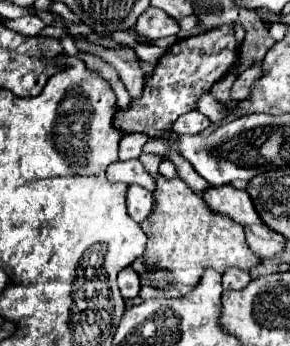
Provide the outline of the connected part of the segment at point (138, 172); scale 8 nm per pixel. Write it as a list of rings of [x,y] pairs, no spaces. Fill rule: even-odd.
[[[127,160],[127,162],[113,162],[107,168],[107,180],[109,182],[123,182],[123,184],[139,184],[147,188],[149,192],[155,190],[155,180],[151,174],[145,172],[143,164],[139,160]]]

